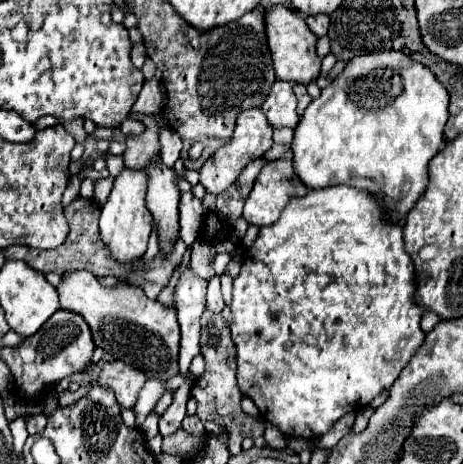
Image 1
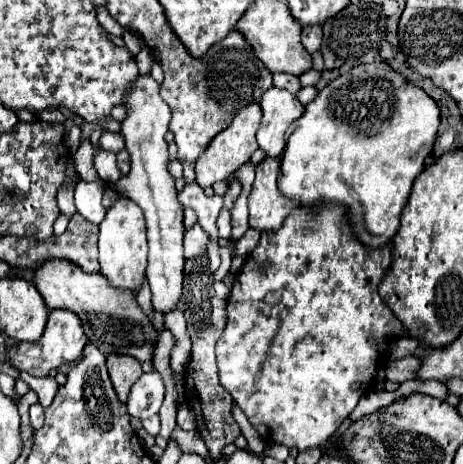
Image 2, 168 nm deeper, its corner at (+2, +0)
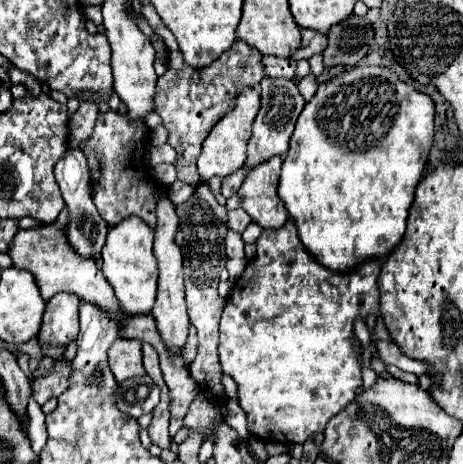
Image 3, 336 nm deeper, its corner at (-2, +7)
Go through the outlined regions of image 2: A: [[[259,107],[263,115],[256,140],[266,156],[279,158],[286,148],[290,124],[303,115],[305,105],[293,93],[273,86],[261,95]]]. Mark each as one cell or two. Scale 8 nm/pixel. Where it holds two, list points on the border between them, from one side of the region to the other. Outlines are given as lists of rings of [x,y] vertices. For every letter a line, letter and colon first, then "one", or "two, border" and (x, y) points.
A: one

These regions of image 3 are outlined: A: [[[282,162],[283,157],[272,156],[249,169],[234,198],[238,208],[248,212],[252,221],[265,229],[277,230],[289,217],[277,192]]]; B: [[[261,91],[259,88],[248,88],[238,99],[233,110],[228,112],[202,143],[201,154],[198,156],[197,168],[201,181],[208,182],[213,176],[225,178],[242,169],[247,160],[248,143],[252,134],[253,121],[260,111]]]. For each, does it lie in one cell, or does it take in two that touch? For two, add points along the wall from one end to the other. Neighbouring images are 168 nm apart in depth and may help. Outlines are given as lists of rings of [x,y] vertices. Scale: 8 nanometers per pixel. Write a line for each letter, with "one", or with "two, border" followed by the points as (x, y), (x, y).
A: one
B: one

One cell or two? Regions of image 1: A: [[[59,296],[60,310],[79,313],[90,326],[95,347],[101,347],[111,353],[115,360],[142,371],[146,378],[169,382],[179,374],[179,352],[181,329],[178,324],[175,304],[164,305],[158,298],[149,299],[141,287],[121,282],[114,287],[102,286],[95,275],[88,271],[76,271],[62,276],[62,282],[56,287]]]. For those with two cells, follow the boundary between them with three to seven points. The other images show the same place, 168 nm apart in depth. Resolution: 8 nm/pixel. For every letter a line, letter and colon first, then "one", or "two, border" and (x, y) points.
A: one

